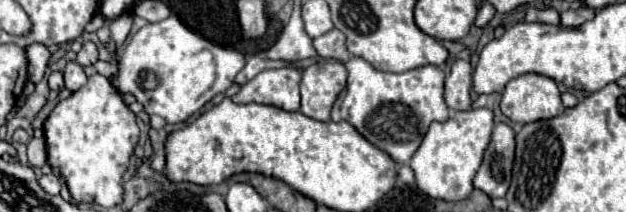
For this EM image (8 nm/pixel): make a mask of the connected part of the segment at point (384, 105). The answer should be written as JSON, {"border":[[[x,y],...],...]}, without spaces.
{"border":[[[350,58],[345,64],[347,85],[336,99],[331,120],[350,122],[366,140],[388,152],[398,164],[412,158],[418,150],[428,126],[438,120],[450,118],[450,110],[444,102],[444,70],[438,66],[420,66],[402,74],[380,72],[372,68],[364,58]]]}

